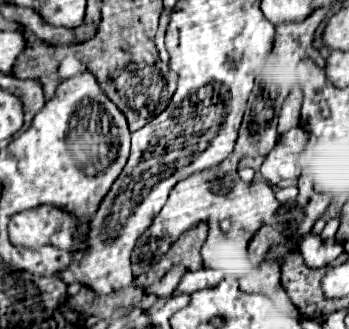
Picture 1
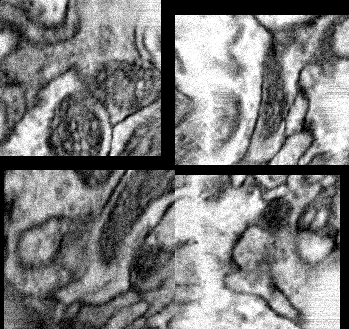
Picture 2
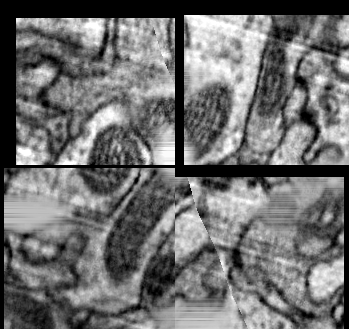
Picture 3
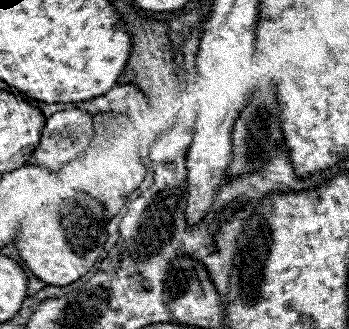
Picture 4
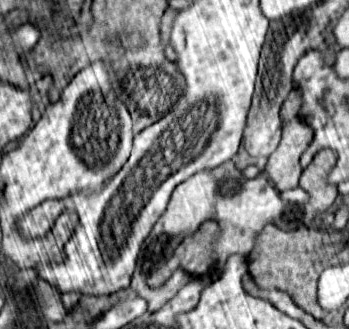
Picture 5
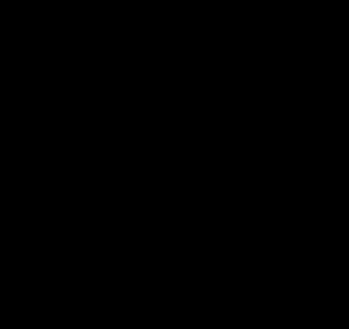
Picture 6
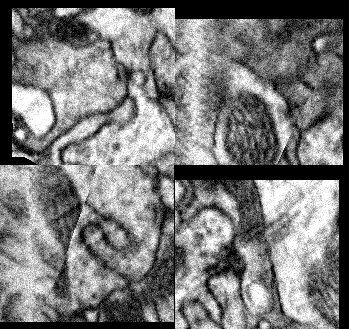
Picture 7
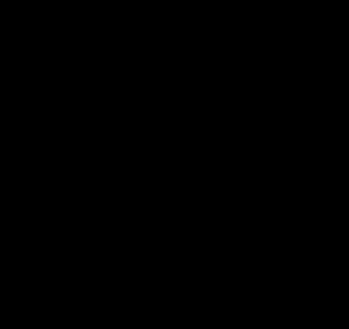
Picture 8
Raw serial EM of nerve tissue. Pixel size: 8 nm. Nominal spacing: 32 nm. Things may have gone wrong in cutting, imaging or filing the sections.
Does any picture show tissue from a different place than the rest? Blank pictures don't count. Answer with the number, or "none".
4

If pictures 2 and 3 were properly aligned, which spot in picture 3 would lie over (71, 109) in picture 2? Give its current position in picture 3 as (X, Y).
(113, 143)

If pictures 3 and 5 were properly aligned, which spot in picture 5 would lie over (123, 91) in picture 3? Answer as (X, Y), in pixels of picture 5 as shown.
(102, 56)

